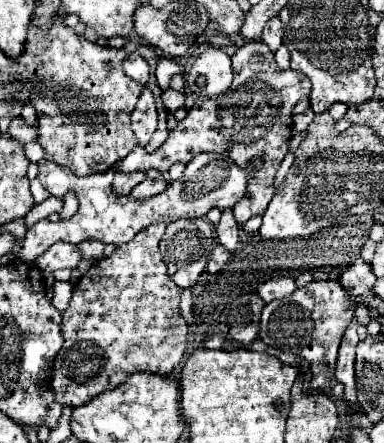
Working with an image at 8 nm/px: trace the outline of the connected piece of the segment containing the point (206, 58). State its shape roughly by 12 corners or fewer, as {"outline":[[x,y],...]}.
{"outline":[[210,46],[190,66],[186,90],[216,98],[232,84],[230,56]]}

